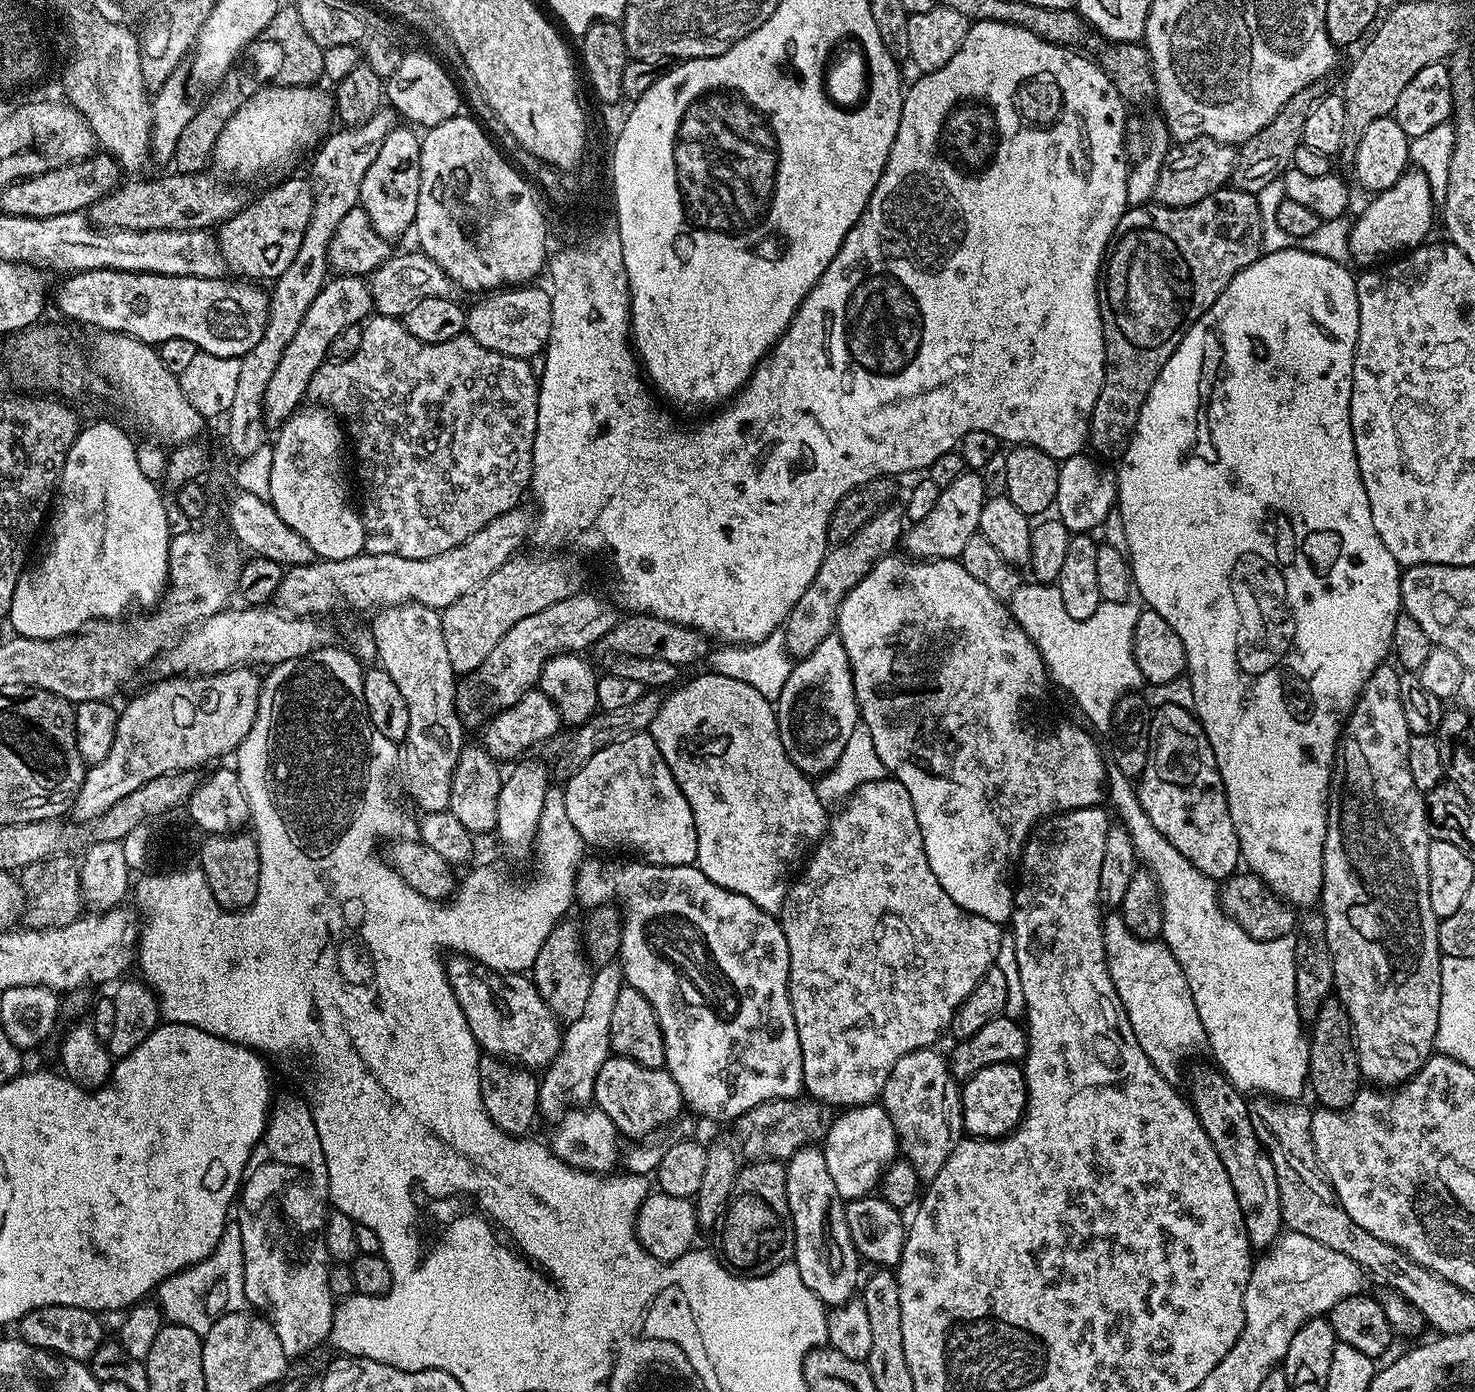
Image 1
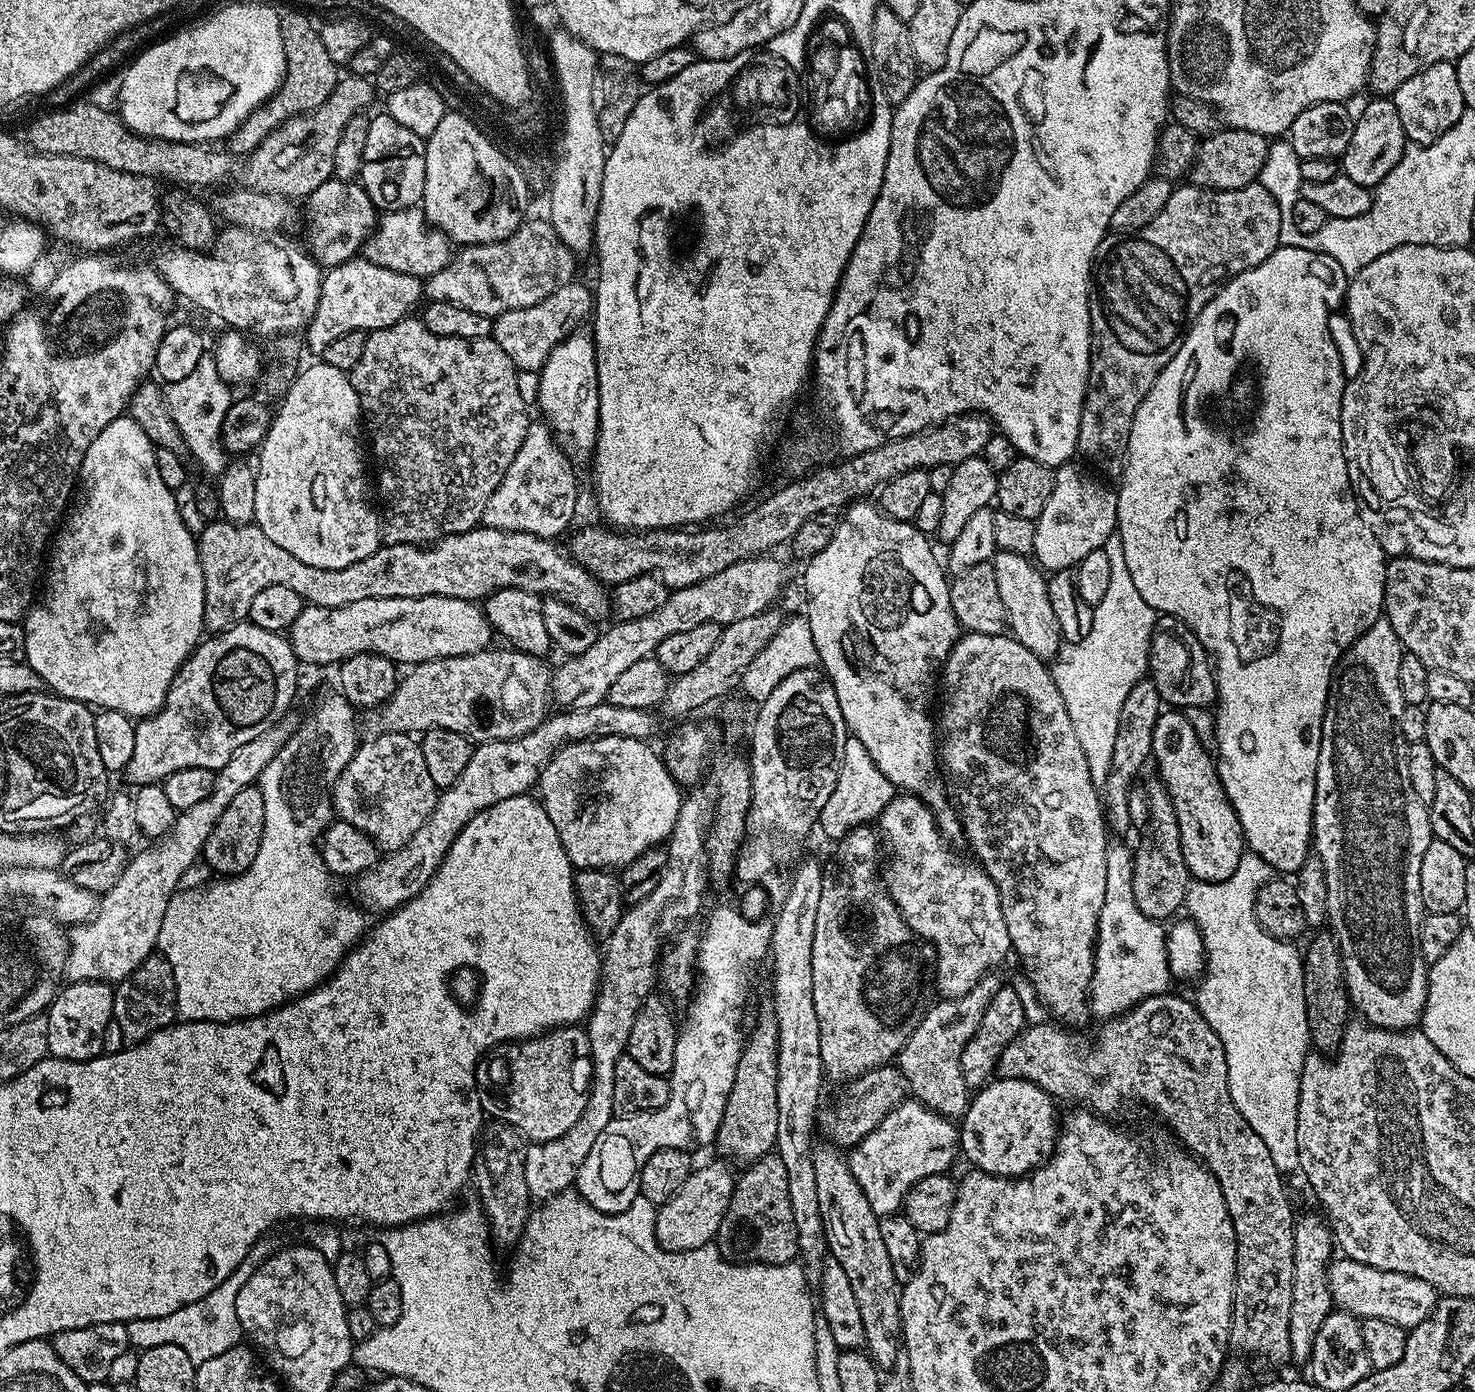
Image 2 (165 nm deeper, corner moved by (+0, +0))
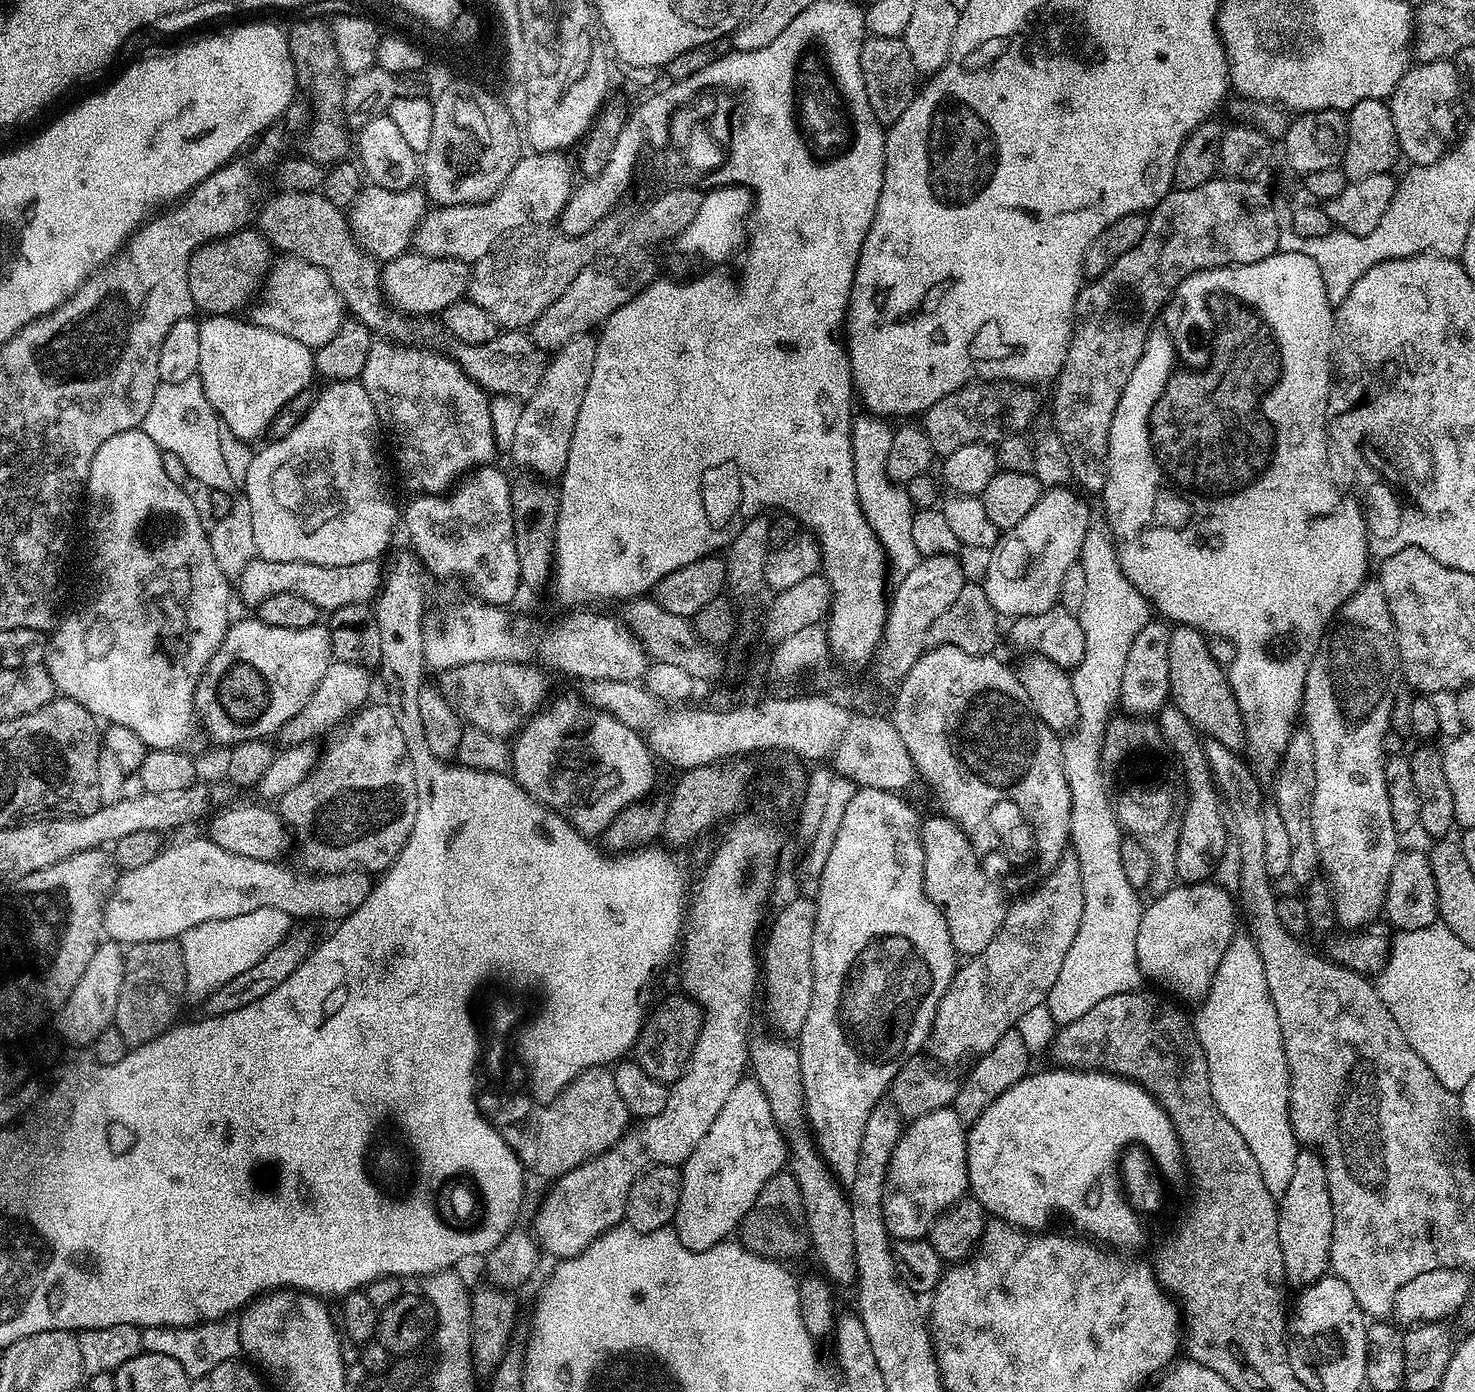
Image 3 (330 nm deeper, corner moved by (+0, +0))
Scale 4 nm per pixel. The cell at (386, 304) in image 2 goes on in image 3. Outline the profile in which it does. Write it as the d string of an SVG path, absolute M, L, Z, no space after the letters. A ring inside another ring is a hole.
M409 250L403 256L387 261L381 273L381 287L393 308L413 317L442 314L446 306L465 299L470 279L470 268L463 260L447 260L421 256Z

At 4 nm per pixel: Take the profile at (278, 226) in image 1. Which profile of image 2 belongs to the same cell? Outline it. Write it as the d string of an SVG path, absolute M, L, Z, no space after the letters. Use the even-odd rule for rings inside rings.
M331 179L322 182L307 198L308 204L308 244L307 251L321 269L327 270L342 262L353 259L363 249L365 240L371 236L378 223L378 210L372 205L372 199L366 194L364 185L350 180Z

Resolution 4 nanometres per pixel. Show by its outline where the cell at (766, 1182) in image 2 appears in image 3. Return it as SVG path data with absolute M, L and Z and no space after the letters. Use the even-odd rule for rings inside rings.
M781 1170L766 1182L766 1186L762 1186L762 1194L758 1194L754 1206L740 1223L738 1240L754 1254L777 1262L792 1260L795 1256L802 1255L804 1251L806 1253L809 1251L806 1210L802 1194L798 1190L798 1182L792 1177L791 1171Z

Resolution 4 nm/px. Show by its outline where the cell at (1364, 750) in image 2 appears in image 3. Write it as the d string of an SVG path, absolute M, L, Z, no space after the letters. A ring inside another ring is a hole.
M1366 582L1352 595L1334 617L1335 623L1324 633L1320 640L1318 650L1312 659L1310 670L1306 674L1304 683L1304 703L1302 705L1302 720L1306 723L1306 730L1314 742L1314 790L1310 797L1312 806L1312 829L1314 830L1314 842L1318 846L1320 855L1320 867L1326 873L1328 882L1332 889L1332 901L1336 907L1334 917L1335 923L1344 930L1355 930L1365 927L1373 919L1375 912L1379 913L1384 906L1384 895L1388 889L1388 879L1394 870L1394 862L1398 855L1396 839L1398 833L1394 826L1394 818L1390 814L1390 794L1386 790L1386 774L1384 773L1384 761L1386 759L1386 749L1384 738L1389 735L1391 722L1391 708L1394 706L1394 696L1396 689L1401 687L1402 673L1400 670L1400 651L1396 645L1396 631L1392 625L1392 615L1390 606L1386 602L1384 592L1379 583Z

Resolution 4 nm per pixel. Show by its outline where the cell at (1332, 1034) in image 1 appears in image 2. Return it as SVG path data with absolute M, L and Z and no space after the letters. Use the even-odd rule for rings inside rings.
M1320 930L1313 936L1316 937L1309 942L1308 949L1305 947L1302 952L1308 1039L1317 1053L1332 1054L1340 1047L1344 1028L1350 1022L1350 1001L1348 987L1344 981L1344 961L1340 959L1340 943L1331 931Z

